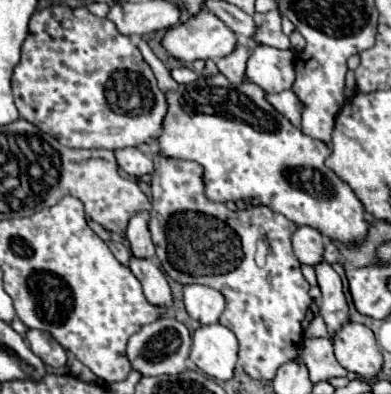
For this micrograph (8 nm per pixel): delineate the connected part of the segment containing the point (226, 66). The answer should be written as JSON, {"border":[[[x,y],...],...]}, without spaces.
{"border":[[[242,45],[236,47],[236,51],[228,57],[222,57],[218,61],[218,71],[226,75],[232,83],[242,83],[244,81],[244,69],[246,69],[246,59],[250,57],[250,51]]]}

